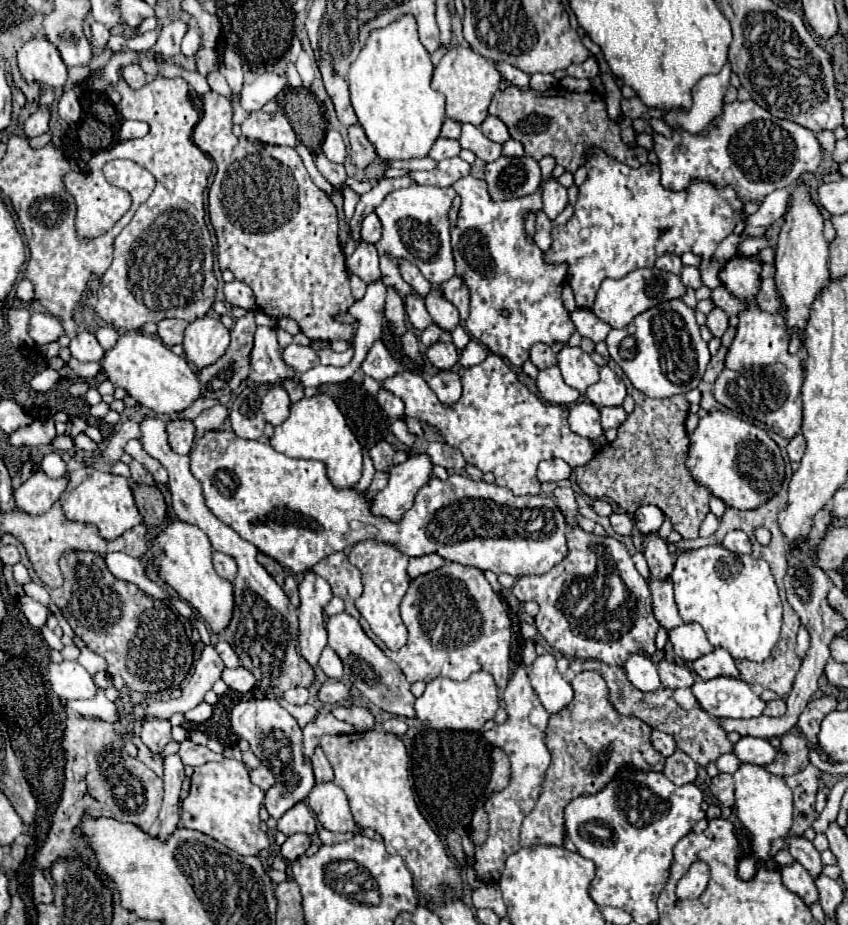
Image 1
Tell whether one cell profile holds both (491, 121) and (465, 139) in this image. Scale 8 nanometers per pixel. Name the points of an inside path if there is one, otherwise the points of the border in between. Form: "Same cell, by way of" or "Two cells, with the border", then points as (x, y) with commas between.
Two cells, with the border (480, 126), (482, 133), (484, 133), (484, 135), (486, 135), (486, 137), (488, 137), (490, 141), (495, 141), (496, 143), (502, 144)

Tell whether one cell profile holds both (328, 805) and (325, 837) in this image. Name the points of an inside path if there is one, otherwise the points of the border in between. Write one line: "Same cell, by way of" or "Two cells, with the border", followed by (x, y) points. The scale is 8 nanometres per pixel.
Two cells, with the border (318, 823), (322, 827), (324, 827), (324, 829), (328, 829), (328, 831), (342, 833), (353, 832)

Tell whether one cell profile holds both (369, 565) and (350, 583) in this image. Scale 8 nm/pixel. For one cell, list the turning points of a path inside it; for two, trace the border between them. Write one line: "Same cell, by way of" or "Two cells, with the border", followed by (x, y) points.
Two cells, with the border (346, 551), (348, 561), (351, 564), (354, 564), (354, 567), (357, 567), (361, 573), (363, 591), (362, 594), (356, 599), (355, 606), (368, 625)

